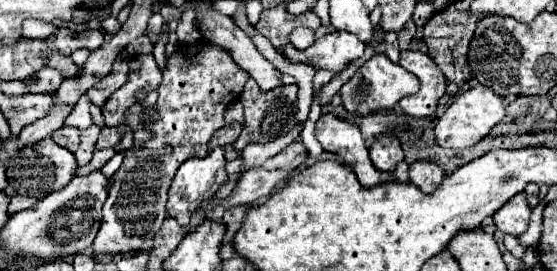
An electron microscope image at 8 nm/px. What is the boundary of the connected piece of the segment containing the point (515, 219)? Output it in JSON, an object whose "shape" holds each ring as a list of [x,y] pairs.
{"shape":[[[518,193],[494,213],[494,223],[502,233],[520,235],[528,229],[530,213],[532,213],[532,209],[526,203],[526,195]]]}

